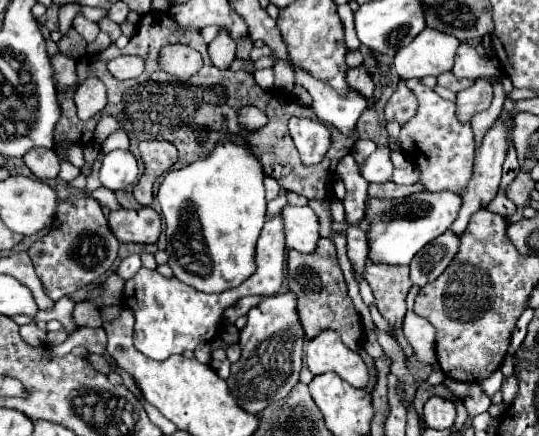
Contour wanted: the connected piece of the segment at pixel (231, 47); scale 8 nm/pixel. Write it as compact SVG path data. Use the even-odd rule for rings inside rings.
M220 27L216 39L208 45L208 53L210 53L212 63L216 67L220 67L220 69L226 69L234 61L236 43L234 43L234 39L230 37L230 33L224 27Z

